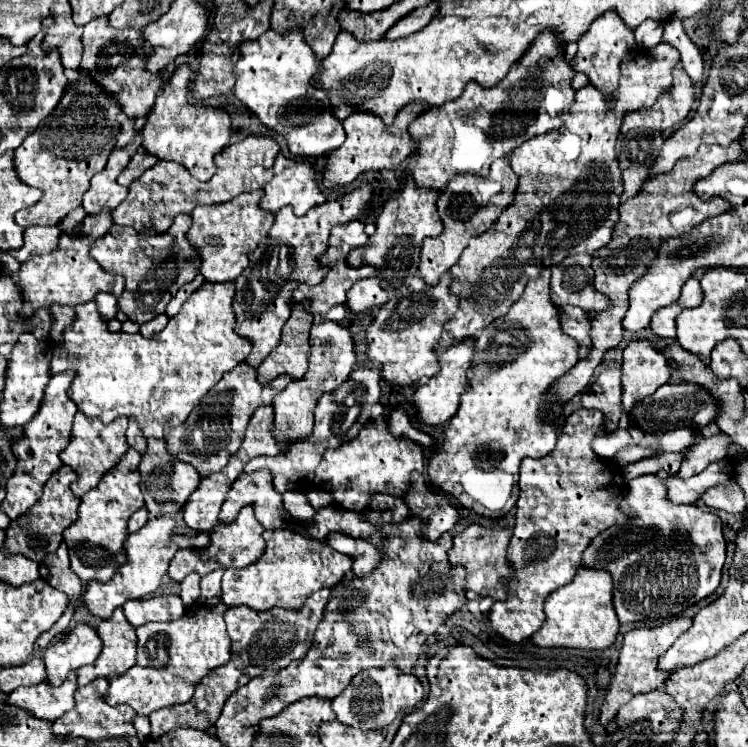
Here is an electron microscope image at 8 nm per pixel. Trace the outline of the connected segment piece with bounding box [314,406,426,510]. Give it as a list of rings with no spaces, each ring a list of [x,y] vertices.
[[[384,406],[384,412],[372,420],[368,426],[362,426],[358,436],[338,448],[328,449],[320,466],[316,468],[314,484],[318,488],[328,488],[334,500],[348,510],[364,510],[368,504],[370,492],[392,492],[404,494],[410,484],[410,472],[422,472],[426,466],[424,448],[410,438],[396,438],[388,428],[390,408]]]

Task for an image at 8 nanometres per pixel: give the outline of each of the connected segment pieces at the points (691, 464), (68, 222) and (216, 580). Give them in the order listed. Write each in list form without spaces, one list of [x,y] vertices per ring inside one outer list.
[[[722,431],[711,437],[702,438],[694,446],[694,450],[688,452],[686,460],[682,462],[682,468],[668,478],[690,478],[696,472],[702,472],[712,462],[726,459],[730,442],[731,438]]]
[[[80,206],[80,208],[76,208],[76,210],[72,210],[68,216],[64,216],[64,220],[58,224],[58,228],[64,232],[64,230],[72,230],[72,228],[76,228],[82,220],[84,220],[84,216],[86,216],[86,212],[84,212],[84,208]]]
[[[216,568],[210,574],[204,574],[200,580],[200,588],[202,588],[202,600],[204,604],[216,604],[220,602],[220,580],[222,580],[224,570]]]

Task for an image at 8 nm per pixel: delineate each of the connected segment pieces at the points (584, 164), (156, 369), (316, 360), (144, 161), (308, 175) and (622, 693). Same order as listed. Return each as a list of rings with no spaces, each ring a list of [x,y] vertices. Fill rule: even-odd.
[[[660,42],[652,50],[642,52],[642,56],[634,56],[622,62],[622,84],[606,98],[592,84],[586,84],[576,92],[576,102],[570,108],[572,120],[564,124],[556,132],[548,132],[544,136],[536,136],[524,142],[510,154],[512,170],[518,174],[518,192],[514,204],[510,204],[496,224],[488,228],[484,234],[470,240],[464,248],[458,262],[450,268],[454,282],[452,292],[460,296],[458,312],[452,320],[444,324],[442,338],[438,342],[438,350],[444,350],[468,336],[474,336],[478,330],[488,326],[492,320],[504,316],[508,308],[522,296],[526,284],[538,276],[538,270],[544,266],[560,264],[566,256],[574,256],[580,252],[594,254],[612,238],[612,228],[618,222],[618,206],[620,206],[620,168],[616,160],[616,138],[620,134],[622,120],[628,110],[638,110],[652,106],[660,94],[672,90],[672,72],[680,64],[680,52],[666,42]]]
[[[204,282],[180,308],[180,312],[170,318],[168,326],[154,334],[152,338],[126,332],[110,332],[108,322],[100,316],[96,302],[84,302],[74,308],[76,320],[68,332],[64,332],[62,350],[54,350],[50,360],[52,374],[74,370],[76,378],[68,390],[68,396],[76,402],[78,410],[88,418],[100,418],[104,424],[112,422],[118,416],[126,416],[138,424],[144,438],[164,438],[164,430],[182,426],[188,414],[196,408],[196,404],[206,396],[206,392],[216,386],[226,372],[234,370],[252,350],[252,342],[236,334],[236,316],[234,316],[234,284],[232,282]]]
[[[324,322],[314,326],[310,332],[310,358],[308,372],[300,380],[292,380],[276,398],[274,398],[274,418],[276,418],[276,438],[278,440],[298,440],[312,432],[314,424],[314,406],[324,392],[338,388],[344,380],[348,380],[352,368],[356,364],[356,350],[352,334],[346,326]]]
[[[140,146],[140,148],[136,150],[136,154],[132,156],[132,160],[128,162],[128,166],[126,166],[126,168],[122,170],[122,174],[118,176],[118,182],[124,184],[124,186],[130,186],[132,180],[140,176],[140,172],[148,170],[148,168],[150,168],[152,164],[156,164],[156,162],[158,162],[158,158],[152,156],[152,154],[148,154],[148,152],[144,150],[144,146]]]
[[[278,154],[274,162],[274,178],[264,186],[260,208],[278,212],[290,204],[294,214],[302,216],[324,202],[326,194],[318,188],[314,166],[306,160],[292,160]]]
[[[678,616],[678,618],[672,618],[670,622],[666,624],[660,624],[660,626],[654,626],[654,628],[636,628],[632,632],[628,632],[624,636],[624,644],[622,644],[622,650],[620,650],[620,660],[618,660],[618,666],[614,670],[614,676],[612,676],[612,682],[610,682],[610,690],[606,694],[606,700],[600,708],[600,722],[606,726],[618,712],[620,706],[624,706],[626,702],[630,702],[636,694],[640,692],[650,692],[652,688],[660,688],[670,672],[662,672],[658,670],[658,658],[674,644],[674,640],[686,632],[690,626],[692,626],[692,620],[694,618],[684,618],[684,616]]]

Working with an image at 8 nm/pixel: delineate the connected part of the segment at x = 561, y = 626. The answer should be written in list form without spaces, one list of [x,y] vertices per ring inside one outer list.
[[[580,568],[574,580],[558,590],[554,590],[544,602],[546,622],[532,636],[536,646],[566,646],[566,648],[586,648],[586,650],[604,650],[614,644],[620,620],[614,612],[612,596],[612,574],[608,570]]]

